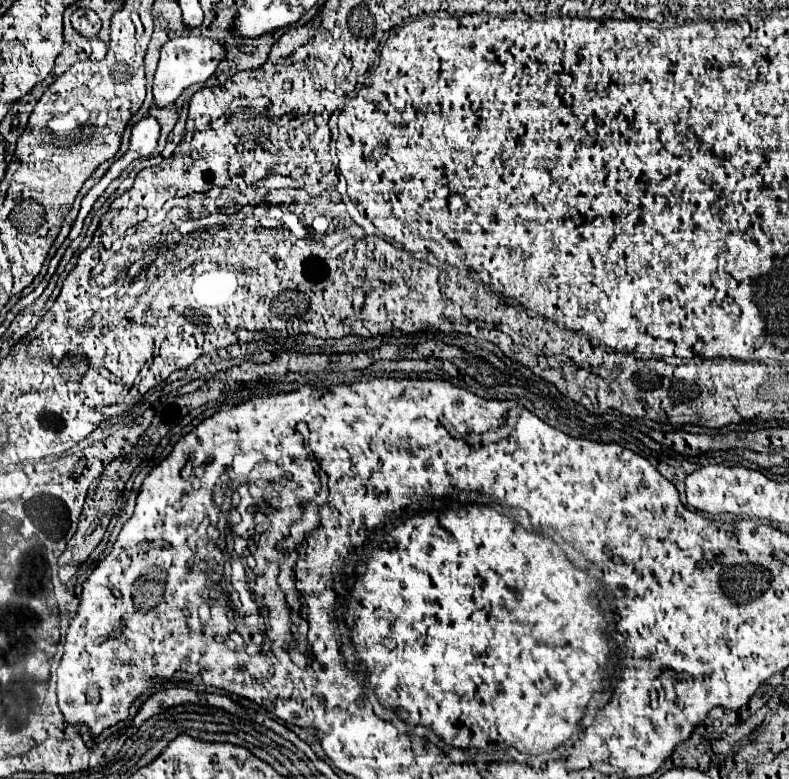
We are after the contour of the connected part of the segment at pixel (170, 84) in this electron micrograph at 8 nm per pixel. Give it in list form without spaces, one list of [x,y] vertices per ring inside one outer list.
[[[178,37],[168,41],[162,47],[160,63],[154,77],[154,103],[158,107],[166,107],[168,103],[174,103],[182,89],[194,83],[204,83],[218,67],[218,63],[226,57],[226,41],[224,39],[204,39],[204,37]]]

